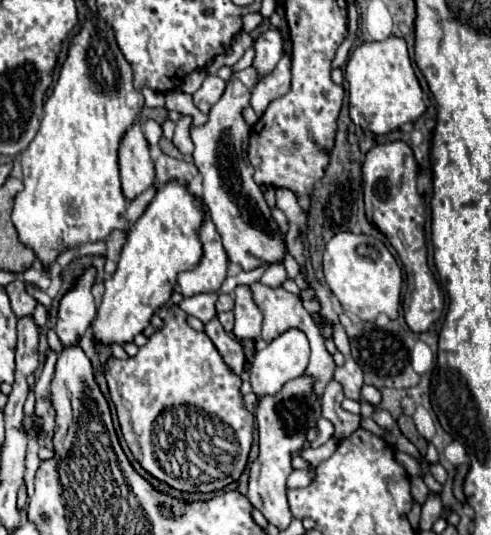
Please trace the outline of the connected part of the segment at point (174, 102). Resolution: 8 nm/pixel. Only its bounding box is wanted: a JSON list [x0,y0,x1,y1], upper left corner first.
[166,90,202,126]

